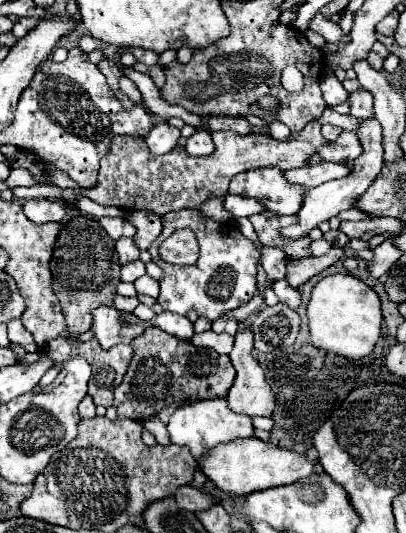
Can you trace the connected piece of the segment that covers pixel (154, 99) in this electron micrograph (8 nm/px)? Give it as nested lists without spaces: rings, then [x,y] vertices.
[[[126,66],[124,68],[124,74],[130,76],[134,80],[134,84],[138,86],[138,90],[142,92],[142,102],[146,104],[146,108],[156,114],[156,116],[162,116],[162,118],[170,118],[170,116],[176,116],[176,118],[182,118],[186,124],[190,126],[200,126],[204,124],[204,118],[196,116],[196,114],[190,114],[188,110],[180,108],[180,106],[170,106],[162,100],[156,84],[152,82],[152,78],[148,74],[142,74],[138,70],[134,70],[132,66]]]

